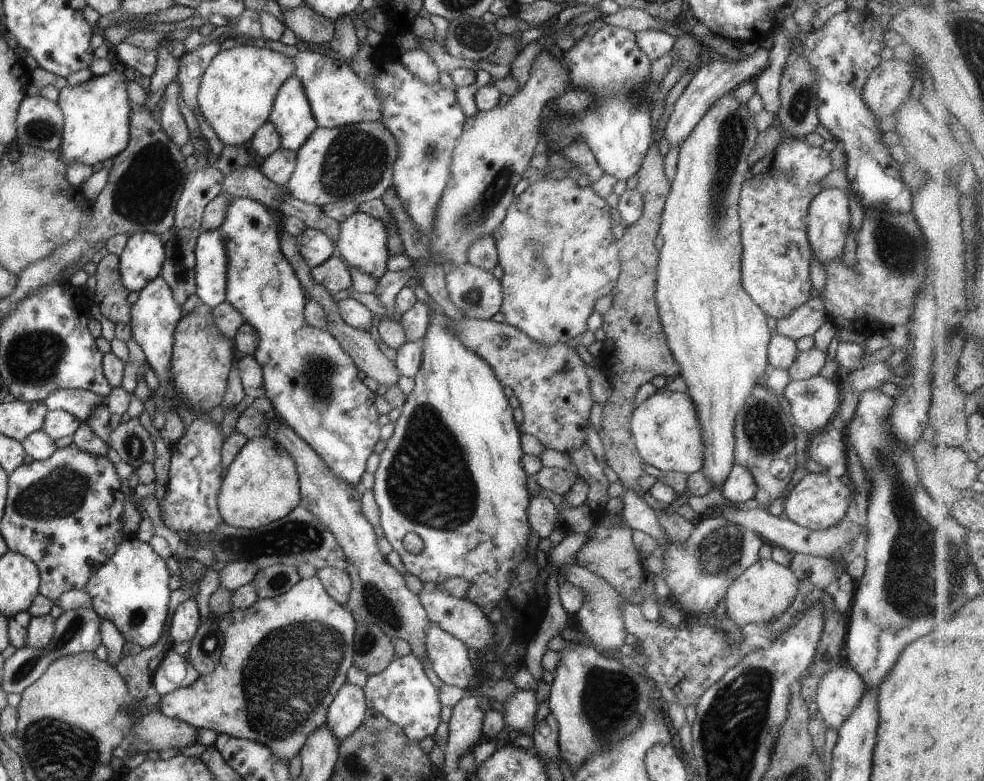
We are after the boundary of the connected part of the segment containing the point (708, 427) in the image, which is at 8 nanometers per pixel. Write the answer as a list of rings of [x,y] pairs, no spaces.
[[[733,91],[724,94],[710,106],[679,151],[679,161],[671,189],[661,216],[659,234],[664,244],[659,252],[656,281],[656,302],[659,317],[673,357],[680,365],[680,376],[685,380],[690,398],[697,408],[705,442],[702,471],[711,482],[712,489],[723,485],[734,466],[734,421],[744,399],[761,379],[770,364],[767,348],[773,335],[766,323],[765,312],[752,300],[742,286],[741,273],[741,220],[739,217],[740,192],[747,177],[748,156],[758,137],[747,104],[740,104]]]

